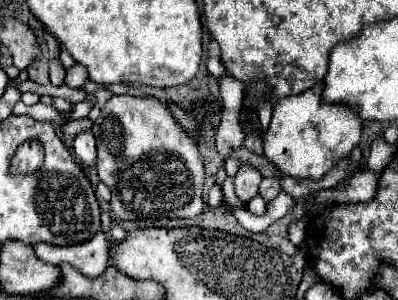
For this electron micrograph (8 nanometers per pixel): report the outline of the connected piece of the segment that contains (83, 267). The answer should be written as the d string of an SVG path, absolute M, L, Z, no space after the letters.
M99 231L91 241L85 241L83 245L33 245L35 255L41 261L47 263L69 263L73 269L87 277L99 277L107 269L107 237L103 231Z

